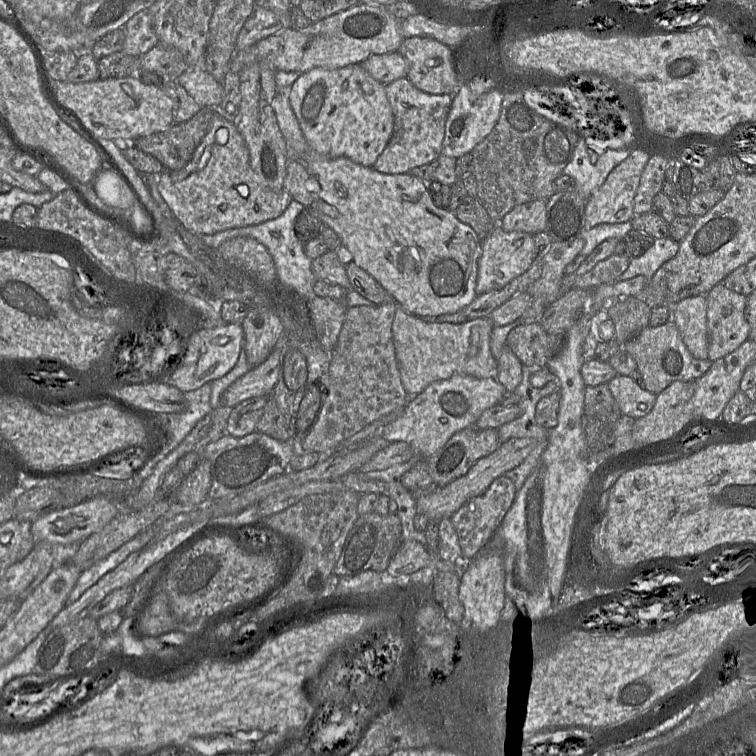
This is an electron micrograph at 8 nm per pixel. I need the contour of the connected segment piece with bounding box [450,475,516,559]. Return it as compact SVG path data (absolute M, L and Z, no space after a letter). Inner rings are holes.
M502 475L495 479L483 494L471 498L452 514L450 520L458 534L464 558L475 558L487 546L511 508L515 497L514 482L507 476Z

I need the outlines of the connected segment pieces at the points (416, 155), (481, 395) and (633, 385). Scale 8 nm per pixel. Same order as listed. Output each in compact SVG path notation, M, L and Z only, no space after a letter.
M406 77L387 84L385 92L394 114L394 130L373 169L383 174L404 174L438 159L454 95L425 93L417 89Z
M453 375L446 380L438 380L428 385L424 391L411 396L404 405L402 413L386 424L380 436L388 442L406 442L414 450L414 455L429 458L437 453L456 432L472 427L488 408L499 405L507 395L505 387L497 378L476 378L468 375Z
M617 375L608 385L620 411L626 416L642 418L656 403L657 395L647 391L634 376Z

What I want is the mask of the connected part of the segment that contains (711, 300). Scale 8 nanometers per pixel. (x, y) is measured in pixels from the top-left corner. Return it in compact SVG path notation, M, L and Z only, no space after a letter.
M722 282L706 296L708 359L714 362L749 339L750 324L745 316L747 296L730 290Z

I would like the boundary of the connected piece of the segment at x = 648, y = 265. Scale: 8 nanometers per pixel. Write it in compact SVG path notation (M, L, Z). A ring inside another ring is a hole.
M670 237L655 239L652 246L641 256L630 259L627 270L617 280L625 281L638 275L651 279L666 261L679 250L679 243Z

